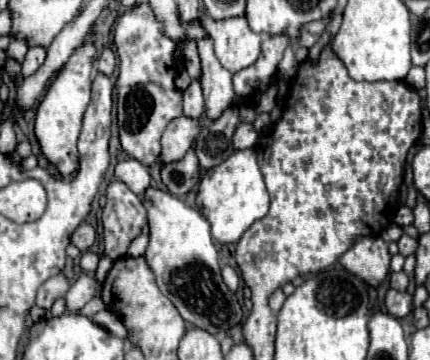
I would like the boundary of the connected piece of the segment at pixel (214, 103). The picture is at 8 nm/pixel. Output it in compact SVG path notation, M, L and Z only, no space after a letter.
M199 40L197 42L199 56L201 56L201 66L203 66L203 96L205 96L205 116L209 122L215 122L221 112L227 106L239 104L241 96L233 88L233 76L229 70L225 70L219 60L213 54L213 42Z

